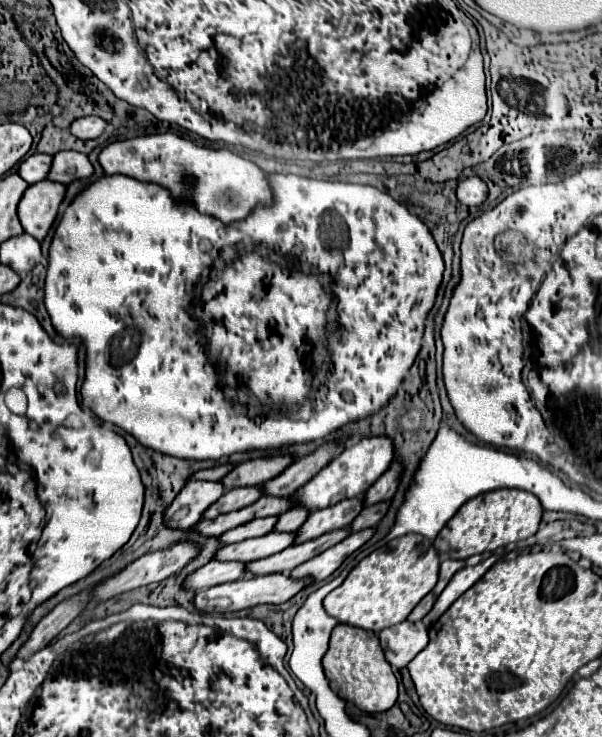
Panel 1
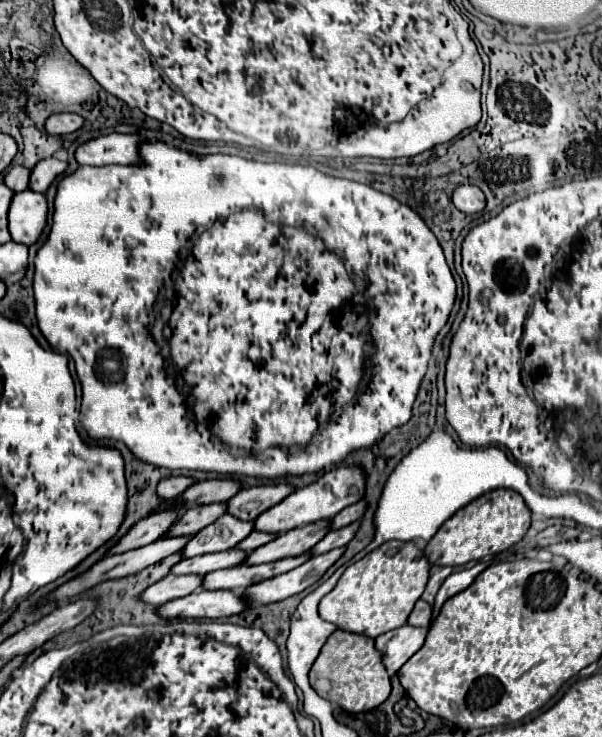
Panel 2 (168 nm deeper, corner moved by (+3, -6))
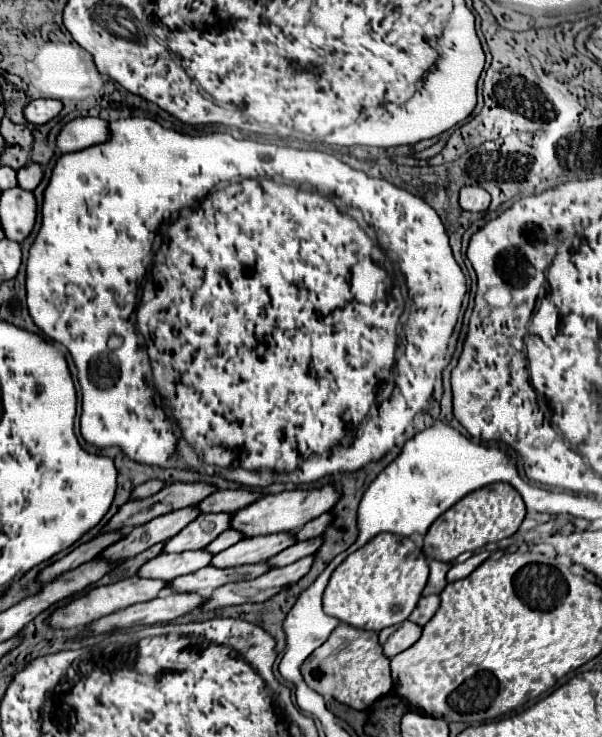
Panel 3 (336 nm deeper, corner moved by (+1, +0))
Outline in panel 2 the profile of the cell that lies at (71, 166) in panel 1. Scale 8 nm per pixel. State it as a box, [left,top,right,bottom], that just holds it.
[29,157,67,193]

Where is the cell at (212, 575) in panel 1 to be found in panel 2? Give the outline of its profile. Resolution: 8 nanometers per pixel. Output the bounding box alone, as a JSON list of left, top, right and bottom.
[141,575,201,607]

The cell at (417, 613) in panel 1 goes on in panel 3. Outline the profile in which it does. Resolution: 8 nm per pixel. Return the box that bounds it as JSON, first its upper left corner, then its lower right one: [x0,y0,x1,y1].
[409,595,439,625]

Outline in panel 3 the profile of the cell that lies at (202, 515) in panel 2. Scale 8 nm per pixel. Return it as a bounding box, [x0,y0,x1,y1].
[101,507,201,561]

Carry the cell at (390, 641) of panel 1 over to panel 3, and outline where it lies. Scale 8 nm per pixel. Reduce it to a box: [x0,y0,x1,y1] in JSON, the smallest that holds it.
[379,621,421,659]

